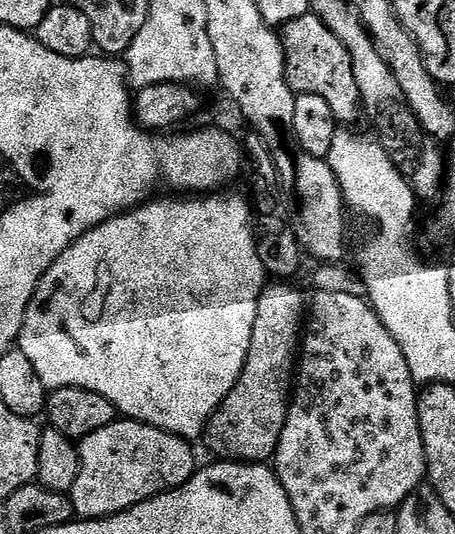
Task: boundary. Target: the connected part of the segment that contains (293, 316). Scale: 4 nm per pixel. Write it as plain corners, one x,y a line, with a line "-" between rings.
276,280
265,285
260,294
246,364
226,400
222,400
219,408
212,413
212,419
202,435
217,459
264,464
275,455
282,428
286,424
302,327
306,322
306,298
304,302
303,292
292,285
296,284

